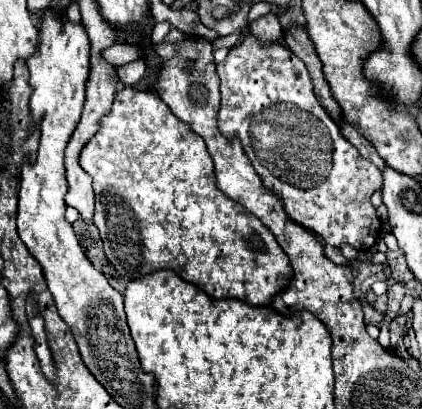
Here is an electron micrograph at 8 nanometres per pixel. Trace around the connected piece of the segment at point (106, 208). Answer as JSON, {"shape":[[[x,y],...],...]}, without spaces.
{"shape":[[[130,86],[118,90],[110,114],[102,118],[96,136],[82,148],[80,166],[94,180],[94,224],[100,230],[106,258],[120,276],[138,280],[168,268],[212,298],[236,298],[250,306],[270,306],[274,294],[290,284],[294,272],[274,234],[260,218],[216,186],[214,162],[206,144],[154,92],[140,92]]]}

